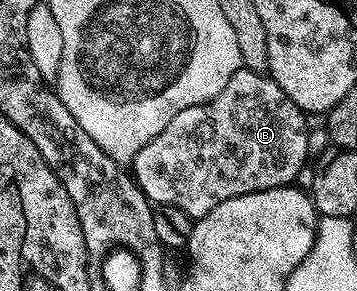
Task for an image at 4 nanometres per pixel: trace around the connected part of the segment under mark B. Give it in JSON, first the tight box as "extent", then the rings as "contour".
{"extent":[131,67,311,219],"contour":[[[242,67],[239,71],[235,71],[235,75],[231,75],[231,79],[227,79],[227,87],[223,87],[223,91],[219,91],[219,95],[215,95],[215,99],[211,99],[205,105],[192,105],[187,107],[187,111],[179,111],[179,115],[175,115],[175,119],[171,119],[171,123],[167,123],[167,127],[163,127],[163,131],[159,131],[159,135],[155,135],[155,139],[151,139],[151,143],[147,143],[147,147],[143,147],[143,151],[135,154],[131,162],[131,176],[143,191],[146,199],[154,206],[173,206],[179,211],[185,212],[188,217],[196,219],[207,215],[207,211],[211,211],[211,207],[219,207],[219,203],[223,203],[227,199],[235,199],[239,195],[247,195],[255,191],[267,191],[275,187],[293,185],[296,182],[296,177],[301,173],[301,168],[305,165],[305,160],[310,160],[311,157],[308,149],[310,126],[306,114],[302,113],[301,108],[285,94],[283,87],[279,87],[279,83],[275,83],[273,78],[266,74],[256,73]]]}

